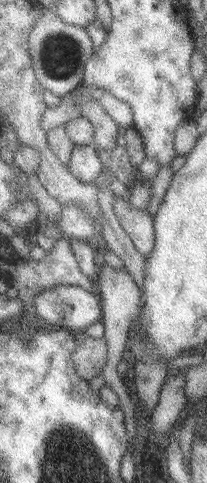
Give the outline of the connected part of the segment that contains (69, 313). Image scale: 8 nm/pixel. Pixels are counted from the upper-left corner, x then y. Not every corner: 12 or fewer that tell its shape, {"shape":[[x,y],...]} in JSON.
{"shape":[[79,286],[34,294],[48,327],[83,331],[101,322],[97,294]]}

